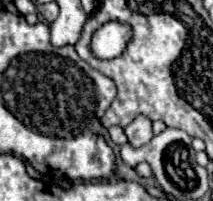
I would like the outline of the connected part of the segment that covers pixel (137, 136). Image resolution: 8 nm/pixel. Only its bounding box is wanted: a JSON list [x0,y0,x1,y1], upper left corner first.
[126,115,152,147]

